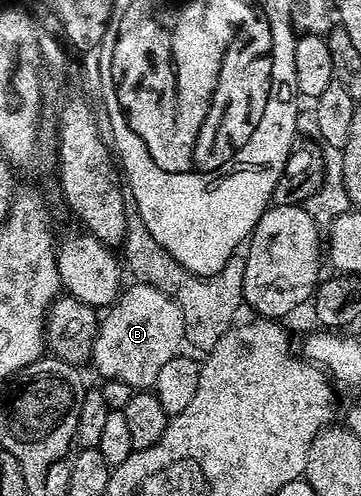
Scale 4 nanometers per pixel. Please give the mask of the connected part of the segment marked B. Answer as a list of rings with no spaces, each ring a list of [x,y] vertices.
[[[132,283],[107,306],[105,313],[96,326],[91,368],[96,368],[104,381],[121,380],[134,391],[155,386],[158,371],[178,356],[180,345],[185,344],[184,316],[176,302],[154,287]]]

